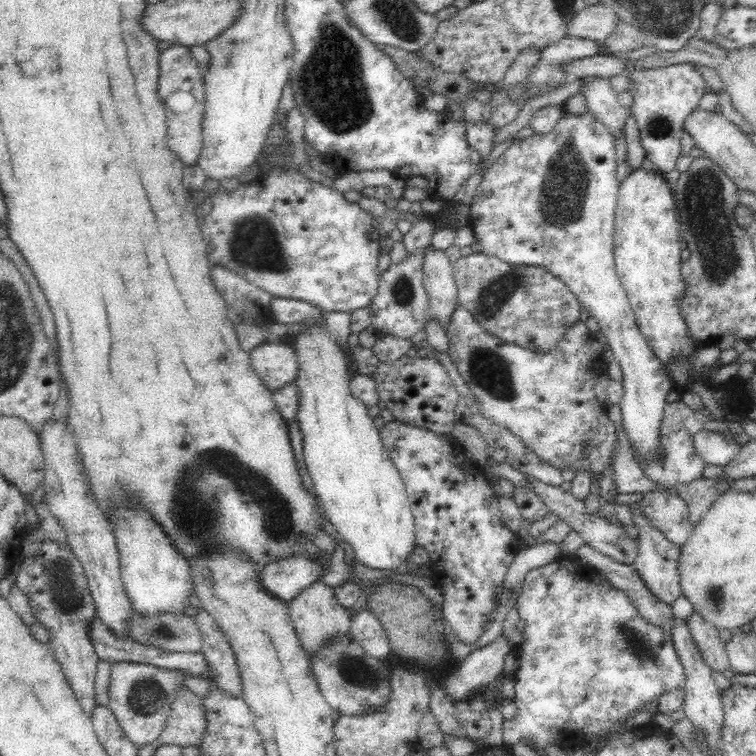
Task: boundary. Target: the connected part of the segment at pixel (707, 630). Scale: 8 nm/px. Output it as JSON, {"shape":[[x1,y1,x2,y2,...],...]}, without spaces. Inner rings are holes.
{"shape":[[696,611,690,614,688,626,692,637,704,657,704,661,710,665,713,671,722,673,725,668,729,668,728,656,725,653,725,642,720,639,720,629,716,625,706,622]]}

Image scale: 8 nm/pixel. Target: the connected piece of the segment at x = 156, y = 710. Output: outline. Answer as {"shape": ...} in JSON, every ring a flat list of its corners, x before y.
{"shape":[[130,662,112,663,108,707,119,722,123,733,134,746,140,748,160,738,170,708,178,698,178,692,185,688,186,676,189,674,182,669,158,668,151,664]]}

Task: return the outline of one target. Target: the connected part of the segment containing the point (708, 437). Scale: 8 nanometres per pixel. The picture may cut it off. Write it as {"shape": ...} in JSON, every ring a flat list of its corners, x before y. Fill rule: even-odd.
{"shape":[[708,429,694,434,694,447,708,464,726,466,730,464,743,448,742,442,736,437,726,437,722,433]]}

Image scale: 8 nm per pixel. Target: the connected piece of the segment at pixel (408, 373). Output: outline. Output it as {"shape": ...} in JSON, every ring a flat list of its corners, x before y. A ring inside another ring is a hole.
{"shape":[[404,356,394,363,380,363,372,379,376,381,380,400,388,405,387,409,392,412,395,421,439,435,450,435,457,420,459,392,438,360]]}

